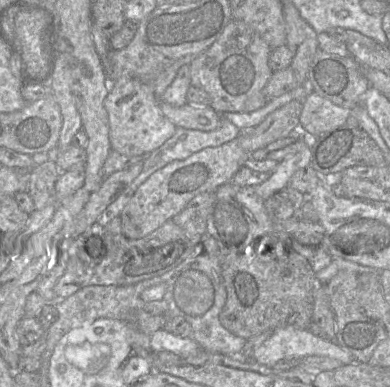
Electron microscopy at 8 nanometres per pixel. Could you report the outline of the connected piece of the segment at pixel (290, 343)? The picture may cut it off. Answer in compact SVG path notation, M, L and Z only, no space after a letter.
M291 326L273 330L271 336L254 351L252 360L273 367L284 358L303 359L312 355L333 358L343 365L355 363L354 357L335 341L326 341L309 329Z

